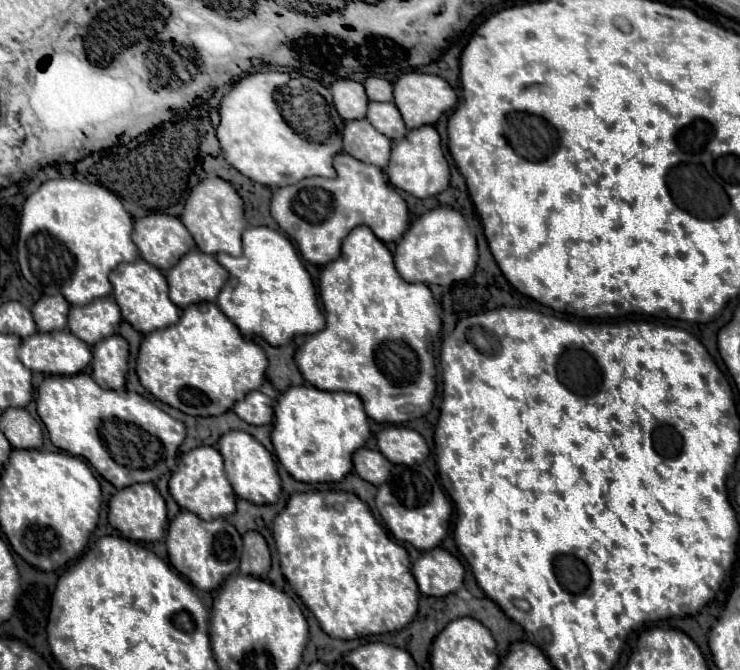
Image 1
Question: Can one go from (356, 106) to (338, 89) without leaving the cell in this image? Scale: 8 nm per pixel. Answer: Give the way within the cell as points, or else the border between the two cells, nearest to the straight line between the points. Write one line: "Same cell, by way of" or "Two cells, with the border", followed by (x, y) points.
Same cell, by way of (351, 94)

